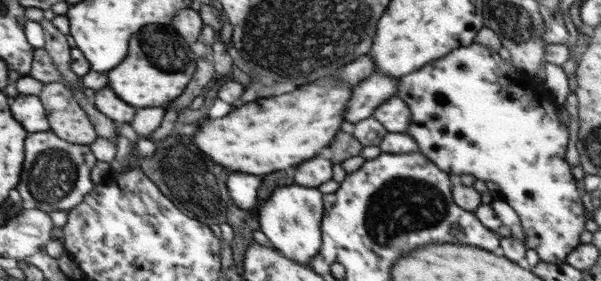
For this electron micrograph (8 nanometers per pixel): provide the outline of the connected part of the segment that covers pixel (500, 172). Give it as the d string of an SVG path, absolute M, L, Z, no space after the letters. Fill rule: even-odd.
M472 43L453 49L446 56L397 78L396 96L406 104L411 115L410 125L404 133L412 137L419 152L444 173L454 177L466 173L480 181L496 183L501 197L520 219L524 245L538 253L539 261L559 264L565 261L572 249L578 247L578 237L584 231L584 207L578 199L578 189L574 177L570 175L570 167L564 163L564 151L568 145L566 125L558 123L552 107L538 105L538 109L526 109L528 91L520 81L516 83L512 62L504 63L496 52ZM506 73L512 77L510 83L496 81L500 77L506 79ZM532 117L536 117L536 125L524 125L526 121L532 121Z

